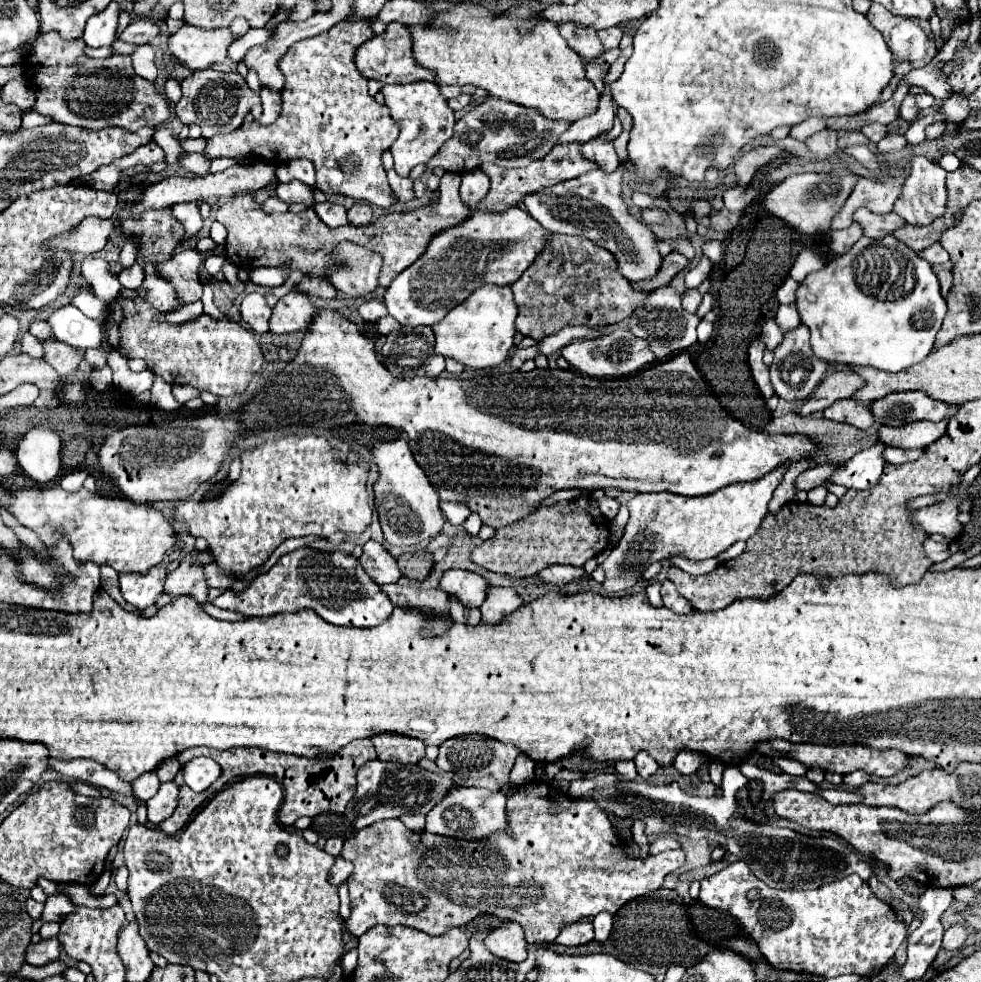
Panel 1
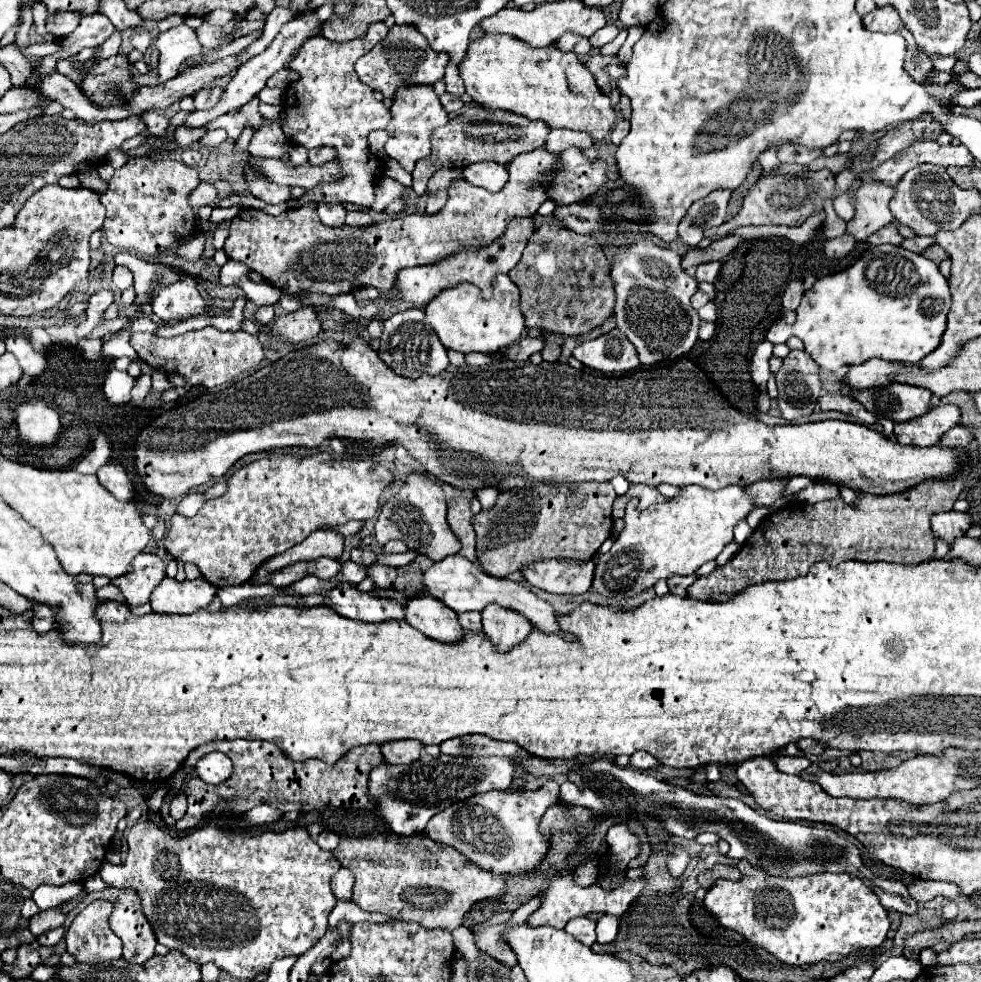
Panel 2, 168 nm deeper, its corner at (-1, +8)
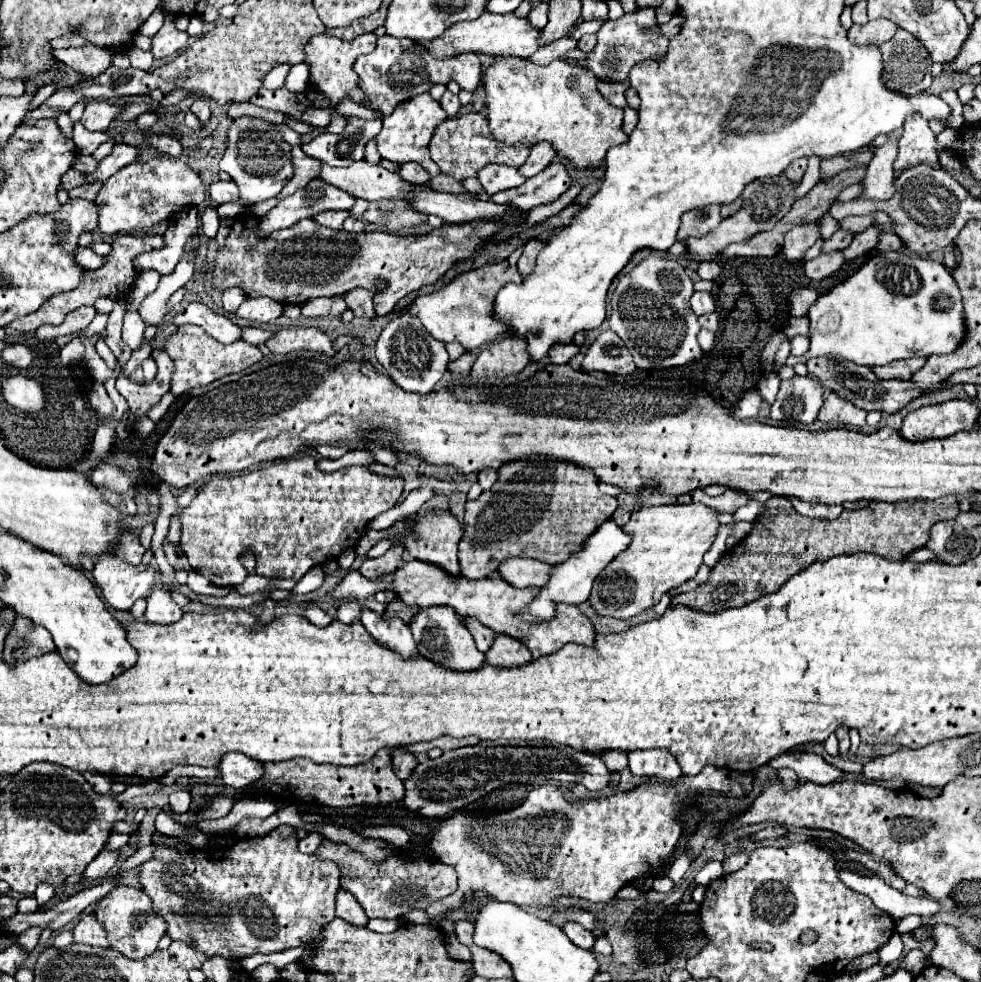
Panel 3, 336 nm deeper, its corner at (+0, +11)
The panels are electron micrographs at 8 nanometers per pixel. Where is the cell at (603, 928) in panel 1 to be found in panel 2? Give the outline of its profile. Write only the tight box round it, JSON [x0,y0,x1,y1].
[597,915,619,943]

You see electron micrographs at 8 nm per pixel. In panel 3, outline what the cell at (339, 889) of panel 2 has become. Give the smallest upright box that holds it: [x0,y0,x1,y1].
[336,888,368,926]

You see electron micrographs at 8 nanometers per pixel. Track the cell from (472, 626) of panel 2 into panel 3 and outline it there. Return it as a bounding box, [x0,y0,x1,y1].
[464,616,494,652]

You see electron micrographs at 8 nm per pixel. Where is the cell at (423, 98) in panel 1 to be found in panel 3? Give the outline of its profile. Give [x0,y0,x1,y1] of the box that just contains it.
[376,92,448,176]

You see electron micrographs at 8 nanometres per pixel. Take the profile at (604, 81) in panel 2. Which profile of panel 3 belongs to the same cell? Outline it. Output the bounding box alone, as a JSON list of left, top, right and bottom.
[598,80,630,108]

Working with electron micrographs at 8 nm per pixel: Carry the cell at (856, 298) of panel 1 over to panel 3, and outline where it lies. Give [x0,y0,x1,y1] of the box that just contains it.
[802,252,964,366]

